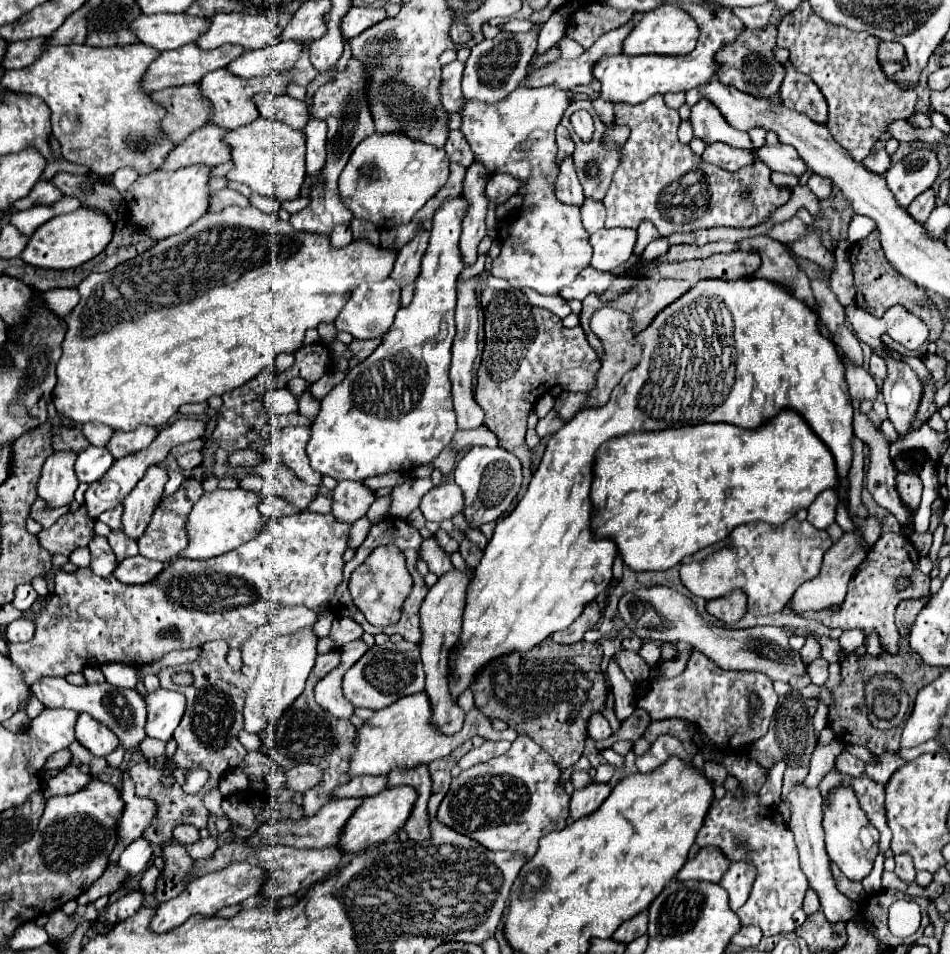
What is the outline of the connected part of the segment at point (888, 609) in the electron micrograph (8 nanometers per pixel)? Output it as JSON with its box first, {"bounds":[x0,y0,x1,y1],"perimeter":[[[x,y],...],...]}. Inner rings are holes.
{"bounds":[802,533,930,653],"perimeter":[[[884,533],[880,537],[880,541],[876,543],[876,547],[866,557],[866,561],[858,567],[858,571],[850,579],[848,593],[846,593],[846,599],[842,601],[840,609],[838,611],[822,609],[822,611],[814,611],[814,613],[802,613],[802,617],[814,619],[814,621],[826,625],[828,629],[836,629],[836,627],[840,627],[844,631],[846,629],[862,629],[866,635],[876,631],[880,637],[882,649],[888,649],[888,653],[896,653],[900,635],[894,625],[894,611],[896,611],[898,603],[904,599],[914,599],[916,593],[930,593],[930,577],[922,575],[918,571],[918,565],[916,565],[918,557],[920,555],[914,549],[914,545],[908,541],[908,537],[904,537],[902,533]],[[898,575],[912,577],[912,587],[908,587],[904,591],[896,591],[894,585],[896,585]]]}

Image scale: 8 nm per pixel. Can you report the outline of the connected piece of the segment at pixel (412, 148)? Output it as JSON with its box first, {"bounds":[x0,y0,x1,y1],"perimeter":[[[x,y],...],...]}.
{"bounds":[338,133,450,230],"perimeter":[[[372,133],[370,137],[360,141],[348,165],[344,167],[338,181],[340,197],[354,217],[368,221],[380,230],[394,228],[400,224],[409,223],[424,207],[424,203],[438,193],[438,189],[448,179],[448,163],[450,159],[444,149],[426,145],[422,141],[414,141],[412,137],[406,137],[406,133]]]}

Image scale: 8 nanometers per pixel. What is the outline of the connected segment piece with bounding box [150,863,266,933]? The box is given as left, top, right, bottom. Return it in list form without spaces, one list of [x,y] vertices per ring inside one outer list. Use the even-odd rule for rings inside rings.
[[[232,863],[222,871],[204,875],[194,879],[192,883],[188,883],[188,887],[174,899],[158,905],[156,915],[150,921],[150,931],[154,933],[166,933],[178,925],[182,925],[184,921],[188,921],[192,915],[202,915],[202,917],[212,917],[216,915],[216,911],[220,911],[222,907],[228,905],[238,905],[244,899],[252,897],[254,893],[258,895],[262,889],[262,879],[266,877],[266,873],[250,863]]]

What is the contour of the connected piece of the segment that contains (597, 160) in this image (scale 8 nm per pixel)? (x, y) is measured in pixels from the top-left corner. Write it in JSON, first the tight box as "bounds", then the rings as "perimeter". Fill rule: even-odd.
{"bounds":[570,119,622,201],"perimeter":[[[596,119],[596,137],[590,143],[582,143],[574,129],[570,131],[572,141],[576,143],[576,151],[572,155],[580,185],[584,187],[584,195],[594,201],[602,201],[606,195],[606,189],[610,187],[614,169],[618,167],[618,161],[622,161],[622,147],[610,149],[602,145],[606,127]],[[592,143],[596,149],[592,149]]]}

